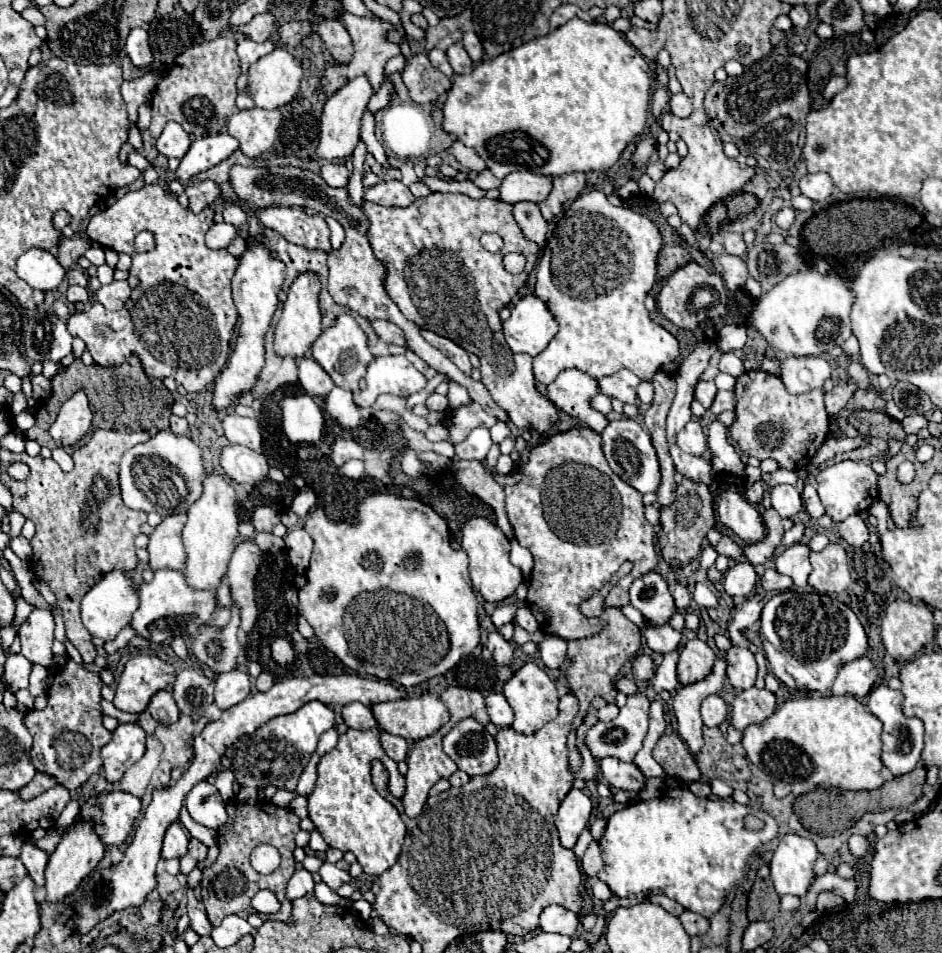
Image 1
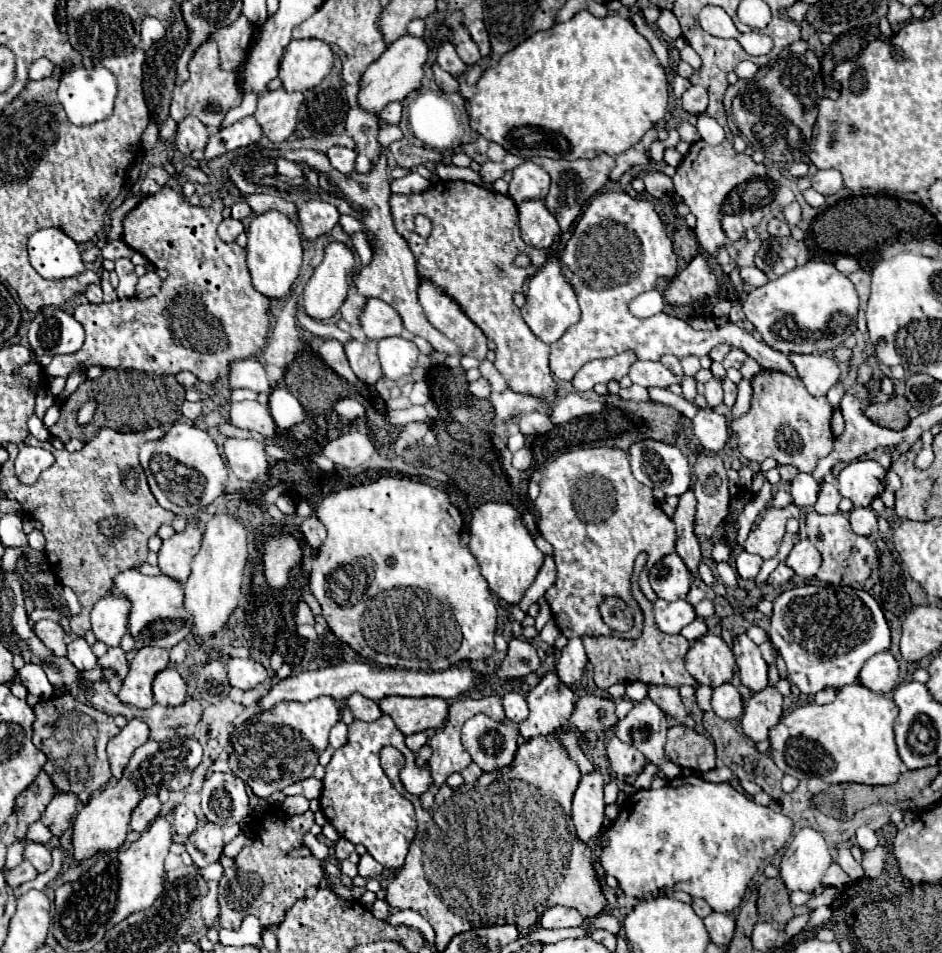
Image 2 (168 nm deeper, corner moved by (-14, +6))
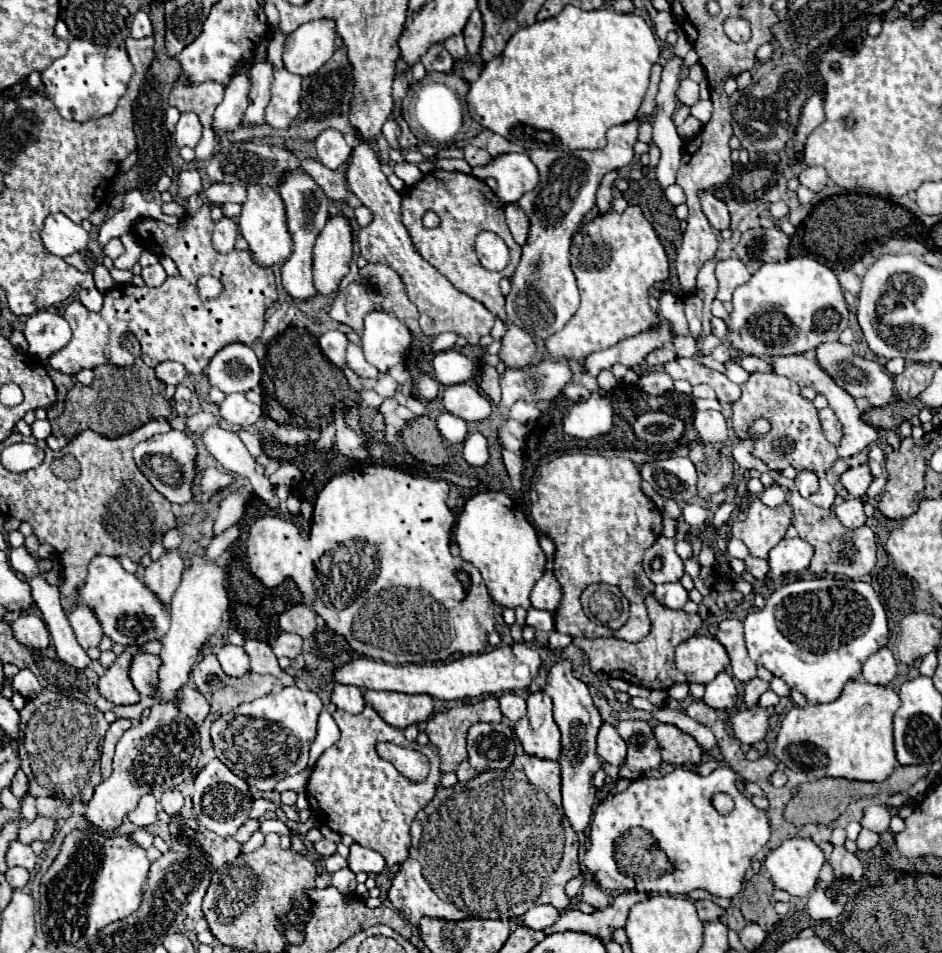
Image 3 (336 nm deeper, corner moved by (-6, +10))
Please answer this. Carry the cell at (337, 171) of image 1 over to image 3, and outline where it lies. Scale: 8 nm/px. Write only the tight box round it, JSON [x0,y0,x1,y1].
[315,128,351,170]

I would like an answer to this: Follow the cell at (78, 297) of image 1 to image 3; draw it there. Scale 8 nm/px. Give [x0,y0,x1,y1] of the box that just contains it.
[79,288,103,312]

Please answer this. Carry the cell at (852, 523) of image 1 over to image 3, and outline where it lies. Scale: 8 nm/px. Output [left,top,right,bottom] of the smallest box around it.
[835,498,865,528]

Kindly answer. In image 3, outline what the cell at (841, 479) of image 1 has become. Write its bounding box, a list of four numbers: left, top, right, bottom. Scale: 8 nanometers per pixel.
[841,464,873,498]

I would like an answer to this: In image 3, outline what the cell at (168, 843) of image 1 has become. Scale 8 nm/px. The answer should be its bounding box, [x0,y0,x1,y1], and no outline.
[159,788,183,816]

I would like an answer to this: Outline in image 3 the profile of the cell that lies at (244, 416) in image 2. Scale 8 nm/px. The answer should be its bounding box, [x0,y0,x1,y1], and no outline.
[219,394,261,428]

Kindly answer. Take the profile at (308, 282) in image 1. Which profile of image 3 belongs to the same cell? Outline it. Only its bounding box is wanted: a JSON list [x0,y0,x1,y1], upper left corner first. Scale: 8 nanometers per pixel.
[313,214,353,294]

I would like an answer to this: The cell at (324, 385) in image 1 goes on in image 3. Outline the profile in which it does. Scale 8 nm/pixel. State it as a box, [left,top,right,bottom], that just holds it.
[319,330,349,368]

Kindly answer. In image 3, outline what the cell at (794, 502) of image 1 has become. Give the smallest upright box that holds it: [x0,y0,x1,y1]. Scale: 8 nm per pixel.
[795,470,819,498]

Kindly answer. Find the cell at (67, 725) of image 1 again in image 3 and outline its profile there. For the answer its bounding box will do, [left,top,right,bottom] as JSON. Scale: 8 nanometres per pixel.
[19,688,109,804]

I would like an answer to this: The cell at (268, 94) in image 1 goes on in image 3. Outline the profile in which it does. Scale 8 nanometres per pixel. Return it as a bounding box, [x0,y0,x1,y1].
[283,18,335,76]

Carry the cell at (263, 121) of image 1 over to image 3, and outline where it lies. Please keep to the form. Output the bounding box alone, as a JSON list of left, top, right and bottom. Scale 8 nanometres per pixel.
[265,66,301,128]

